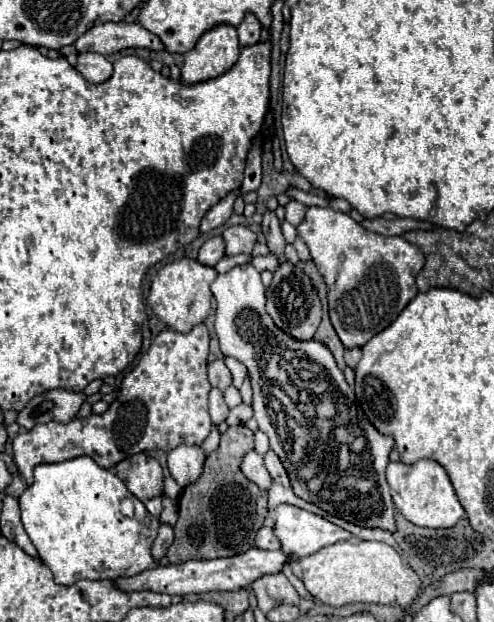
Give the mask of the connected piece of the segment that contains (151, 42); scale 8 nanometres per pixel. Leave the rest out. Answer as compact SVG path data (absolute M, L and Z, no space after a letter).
M107 22L97 24L87 30L77 42L75 48L79 52L97 52L103 56L115 54L125 48L149 48L149 50L165 50L163 42L141 24L127 24L127 22Z

